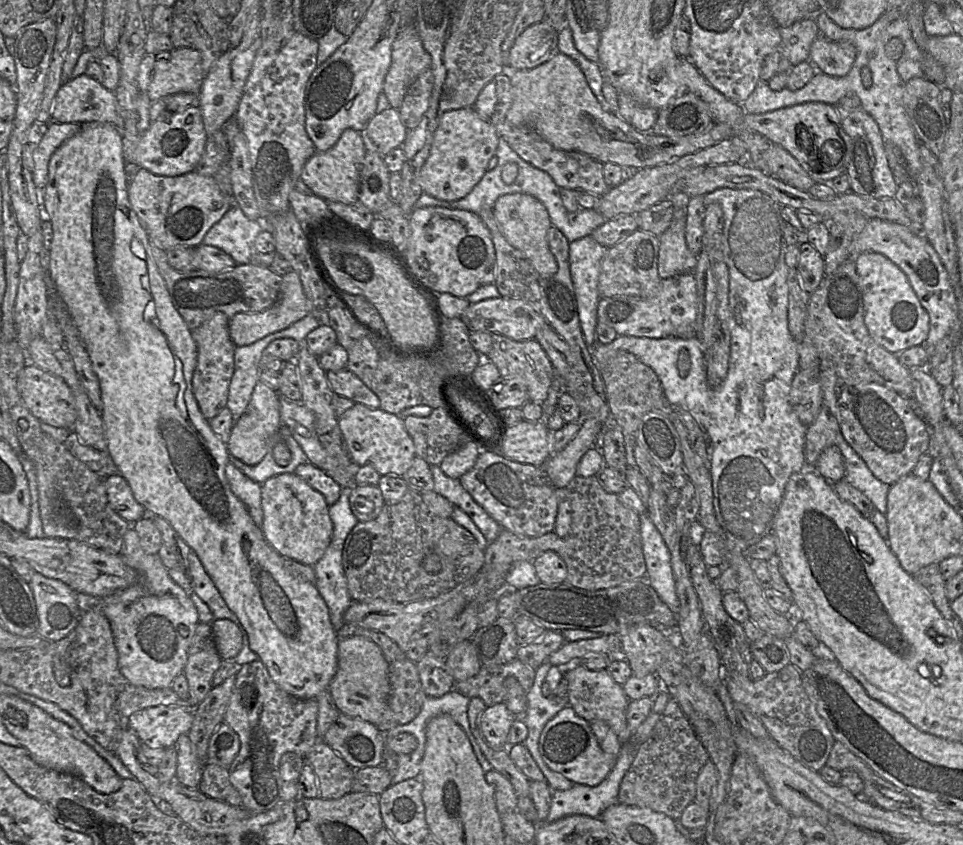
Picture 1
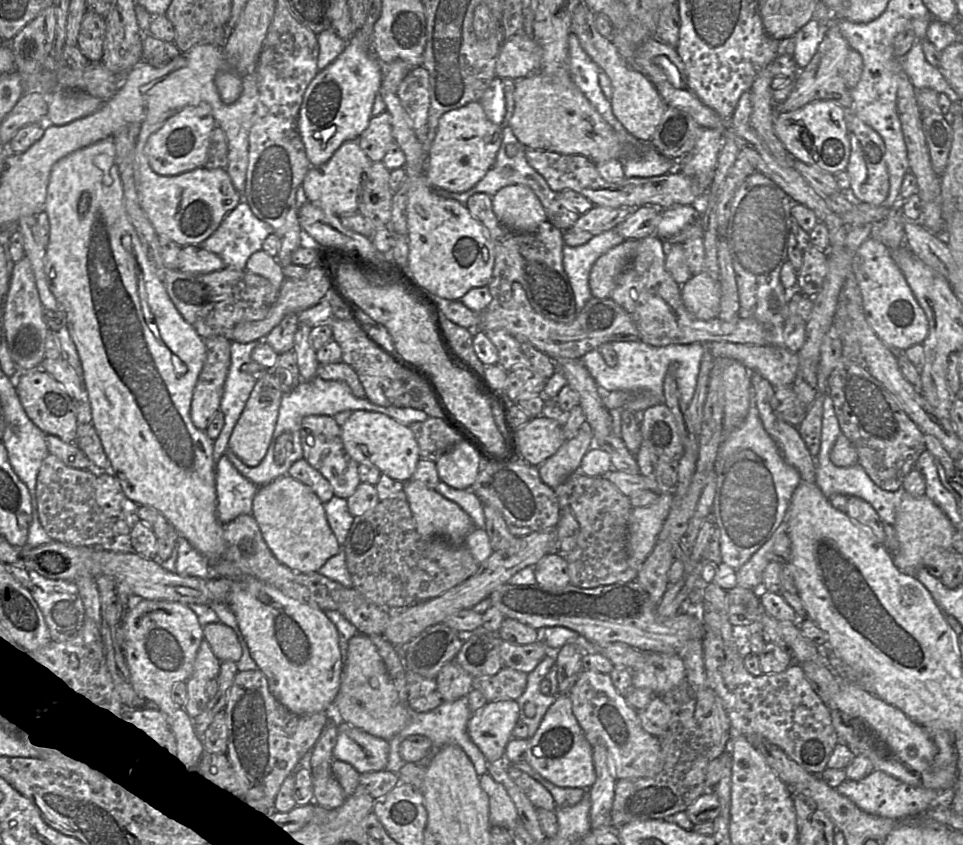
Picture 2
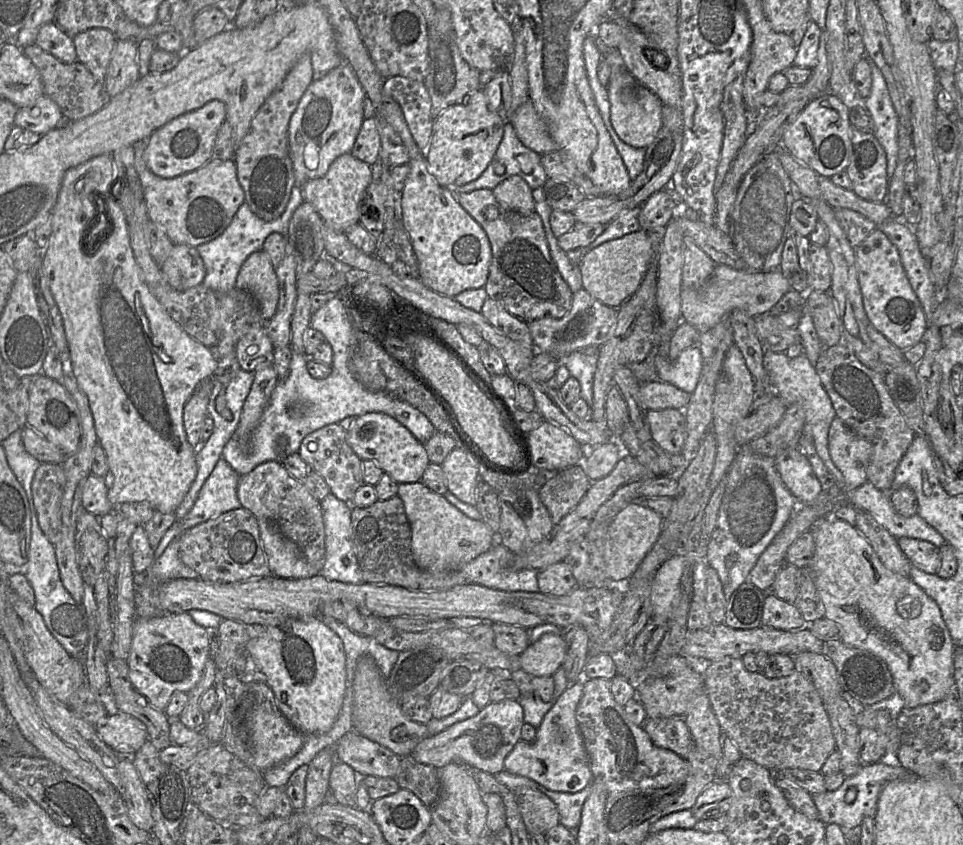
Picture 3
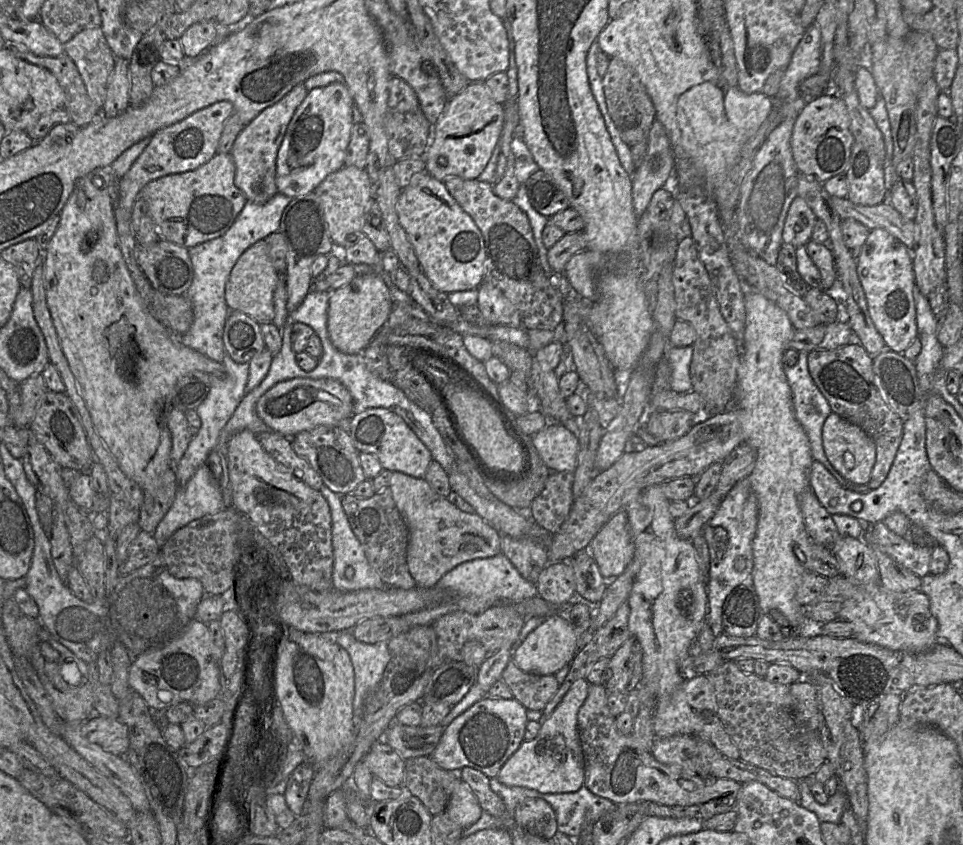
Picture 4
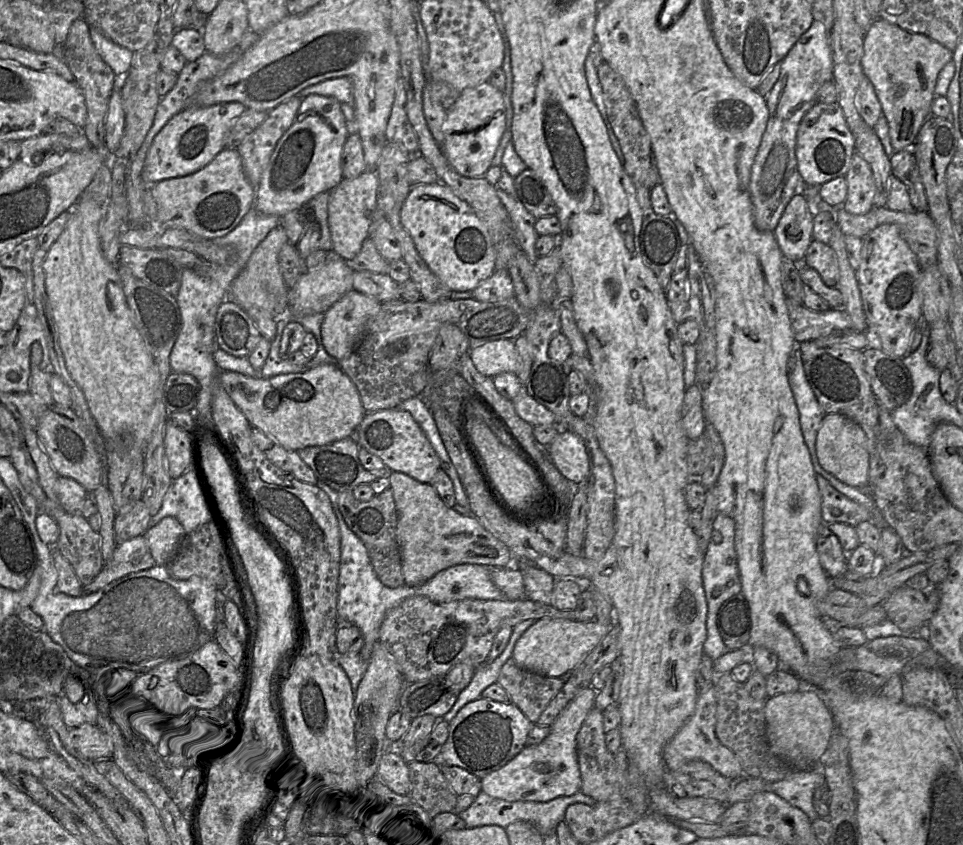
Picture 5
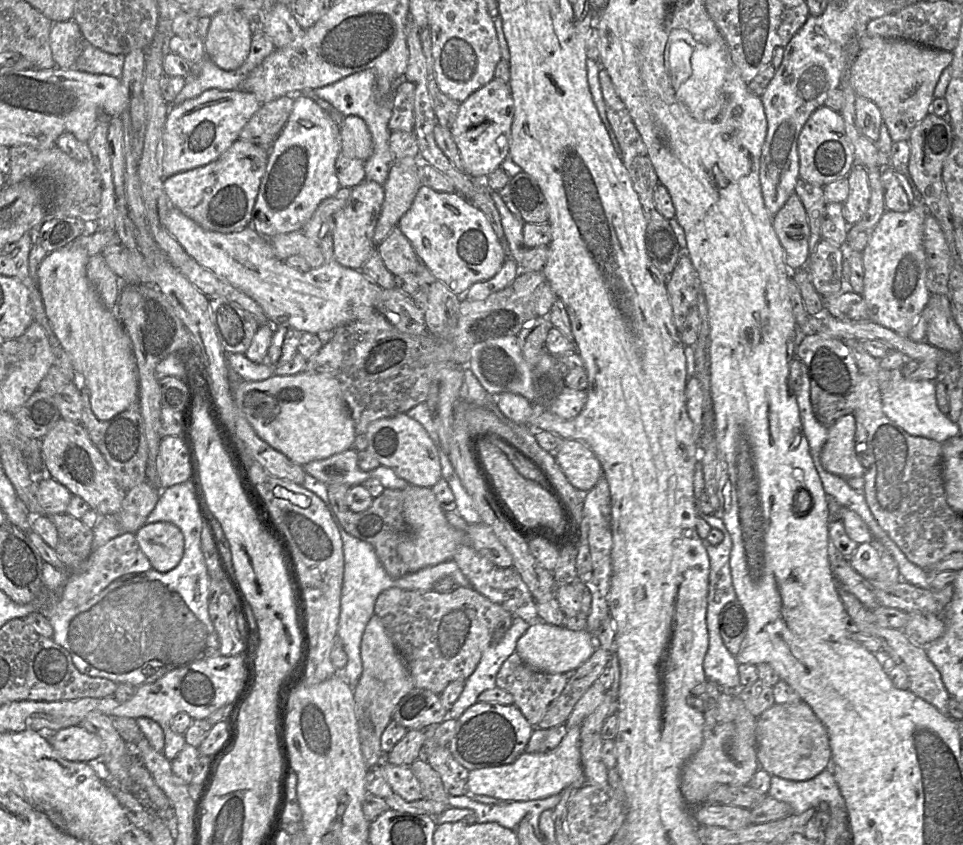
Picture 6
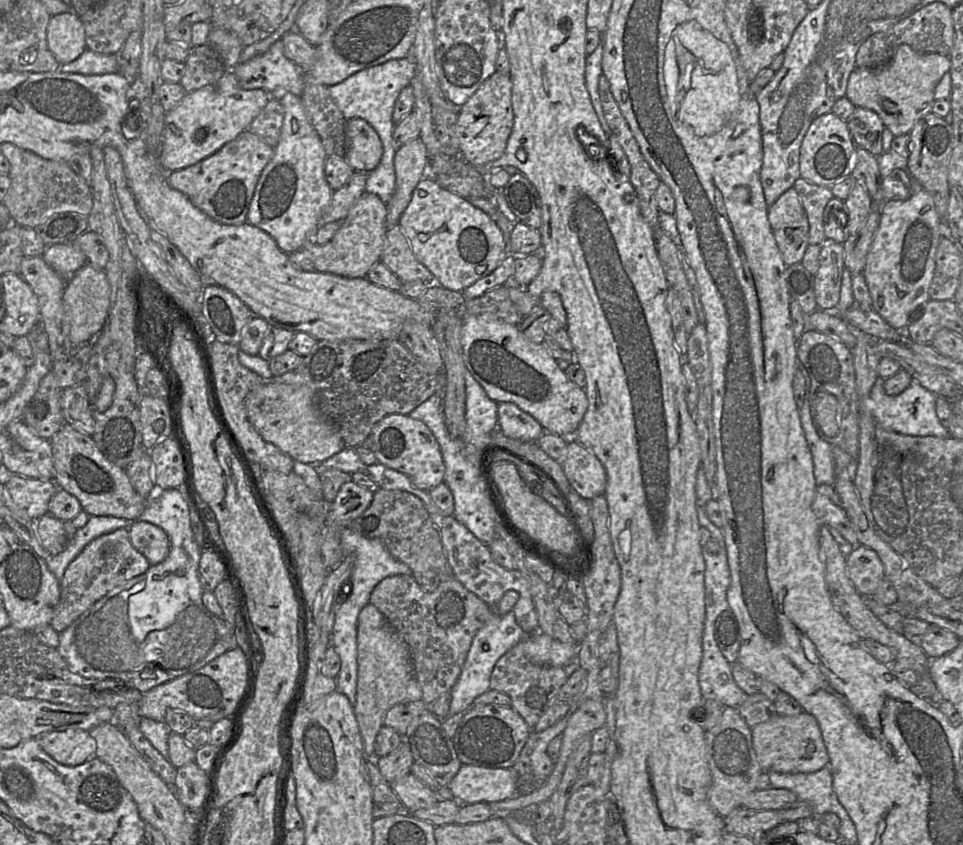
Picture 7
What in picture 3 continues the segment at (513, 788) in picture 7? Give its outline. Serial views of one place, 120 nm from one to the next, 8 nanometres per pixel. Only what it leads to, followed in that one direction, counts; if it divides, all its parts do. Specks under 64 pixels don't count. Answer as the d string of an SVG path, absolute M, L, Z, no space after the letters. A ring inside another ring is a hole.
M583 680L570 683L544 716L535 738L530 742L520 740L506 756L504 770L527 777L556 792L577 793L591 785L593 776L589 757L576 721L576 709L582 695Z

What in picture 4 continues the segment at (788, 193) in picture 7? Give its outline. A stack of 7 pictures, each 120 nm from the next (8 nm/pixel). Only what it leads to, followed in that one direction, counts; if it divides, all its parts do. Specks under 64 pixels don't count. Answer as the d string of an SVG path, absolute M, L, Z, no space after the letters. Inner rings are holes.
M797 195L788 210L782 231L783 244L795 248L806 245L812 236L817 217L805 200Z

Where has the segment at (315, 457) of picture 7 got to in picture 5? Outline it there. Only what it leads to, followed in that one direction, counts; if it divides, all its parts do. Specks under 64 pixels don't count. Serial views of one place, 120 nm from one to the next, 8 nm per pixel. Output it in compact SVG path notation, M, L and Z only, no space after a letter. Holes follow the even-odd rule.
M318 365L305 372L280 374L271 378L219 371L218 382L252 427L260 429L289 451L323 446L348 438L355 432L366 414L355 386L336 365Z

